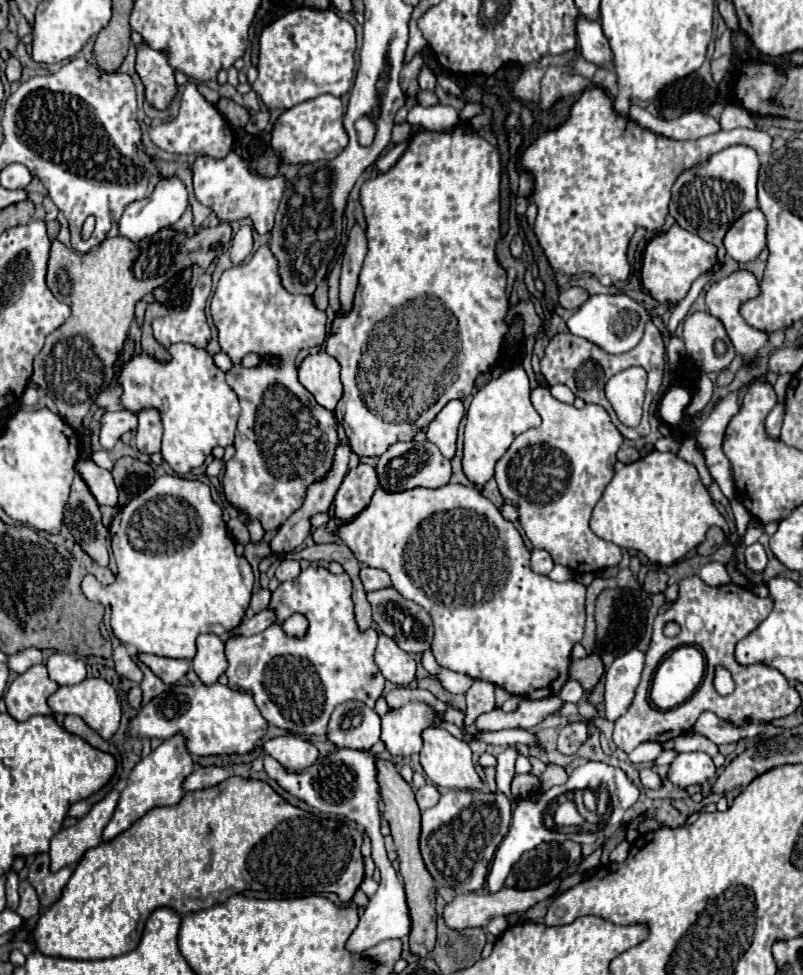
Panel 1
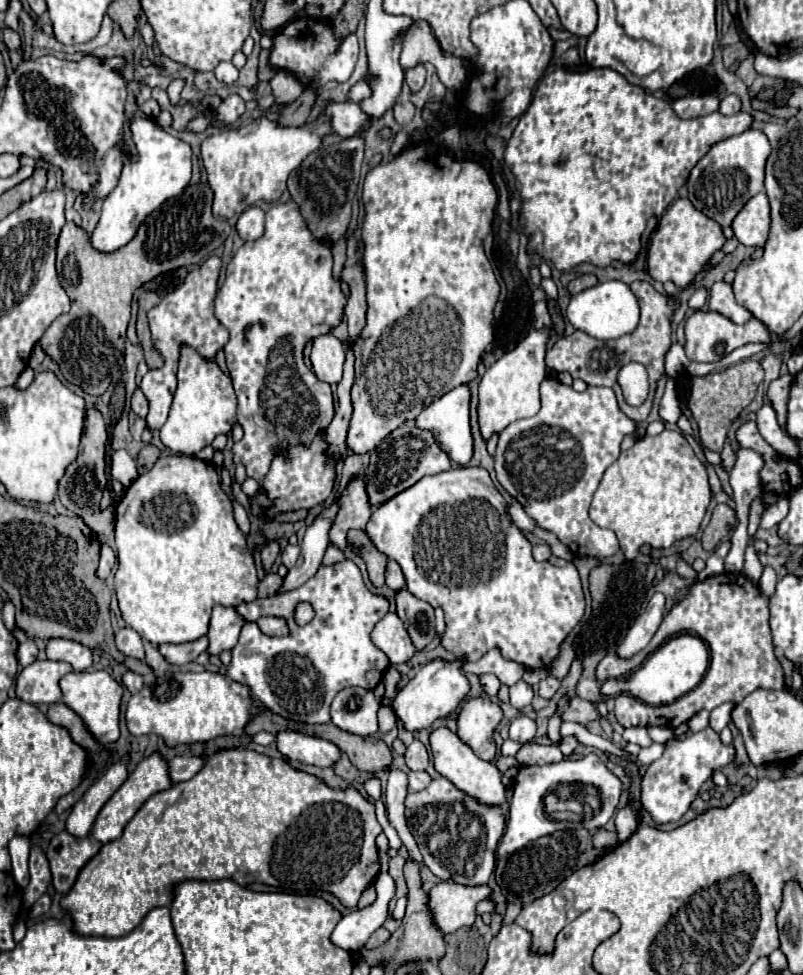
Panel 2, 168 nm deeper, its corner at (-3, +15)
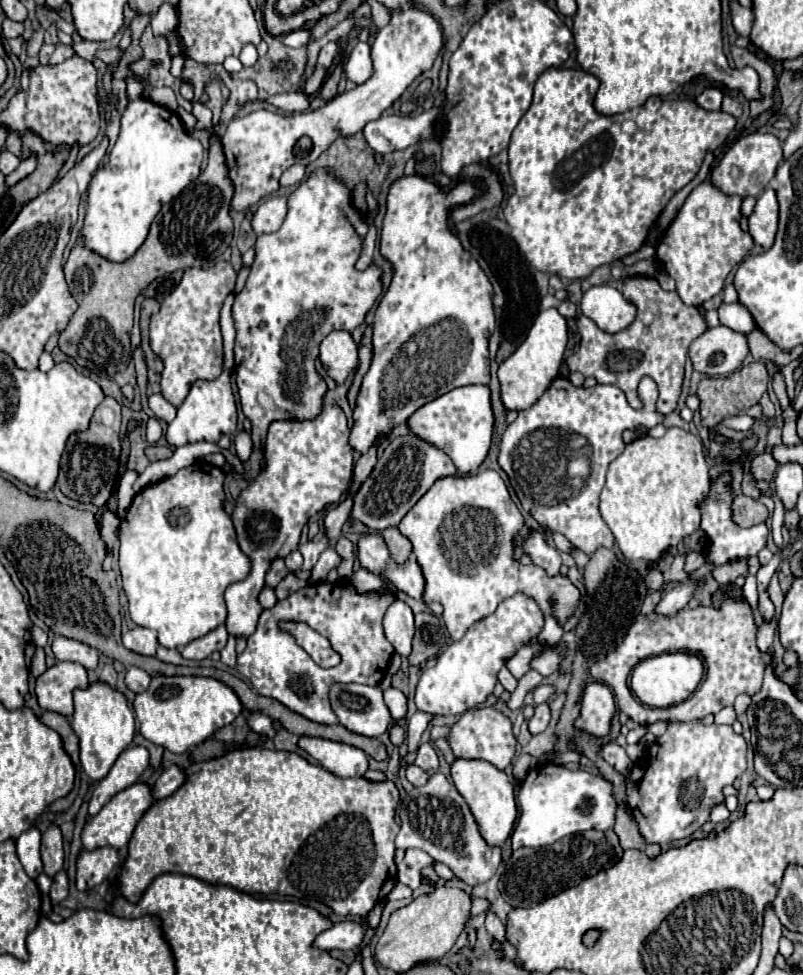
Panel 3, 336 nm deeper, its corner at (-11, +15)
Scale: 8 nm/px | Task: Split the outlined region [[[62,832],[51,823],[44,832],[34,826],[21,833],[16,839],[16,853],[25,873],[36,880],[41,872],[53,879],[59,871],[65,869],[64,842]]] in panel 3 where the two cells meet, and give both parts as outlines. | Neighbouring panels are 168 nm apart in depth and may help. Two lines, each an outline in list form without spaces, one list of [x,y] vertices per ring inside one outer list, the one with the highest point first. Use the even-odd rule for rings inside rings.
[[[51,823],[42,832],[40,855],[43,865],[43,872],[53,879],[59,871],[65,869],[64,864],[64,842],[62,832],[54,823]]]
[[[34,826],[21,833],[16,839],[16,853],[19,856],[25,873],[36,880],[39,874],[43,872],[43,865],[40,855],[42,832]]]

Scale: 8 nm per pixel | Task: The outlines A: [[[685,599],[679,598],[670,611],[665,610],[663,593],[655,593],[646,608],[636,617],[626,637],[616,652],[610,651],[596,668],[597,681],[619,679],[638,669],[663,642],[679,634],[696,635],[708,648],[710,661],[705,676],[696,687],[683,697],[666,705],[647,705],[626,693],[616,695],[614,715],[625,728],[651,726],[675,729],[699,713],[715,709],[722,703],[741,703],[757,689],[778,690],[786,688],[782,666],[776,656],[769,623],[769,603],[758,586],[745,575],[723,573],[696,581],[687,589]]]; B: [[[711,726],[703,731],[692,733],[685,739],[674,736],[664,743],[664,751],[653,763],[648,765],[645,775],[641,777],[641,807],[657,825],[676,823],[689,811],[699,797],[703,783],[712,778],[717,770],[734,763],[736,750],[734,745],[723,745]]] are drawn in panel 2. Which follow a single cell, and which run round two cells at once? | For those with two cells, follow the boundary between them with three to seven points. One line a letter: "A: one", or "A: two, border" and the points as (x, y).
A: two, border (666, 612), (657, 630), (645, 647), (627, 657), (622, 657), (615, 653)
B: one

